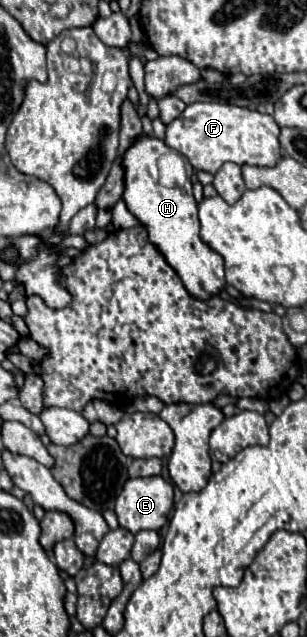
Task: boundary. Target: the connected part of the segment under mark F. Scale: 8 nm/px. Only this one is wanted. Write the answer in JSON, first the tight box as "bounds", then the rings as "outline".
{"bounds":[165,102,281,174],"outline":[[[195,102],[189,104],[179,118],[167,124],[165,144],[181,152],[195,170],[215,174],[225,162],[235,162],[239,166],[275,166],[281,158],[277,136],[279,126],[273,116],[231,104]]]}

